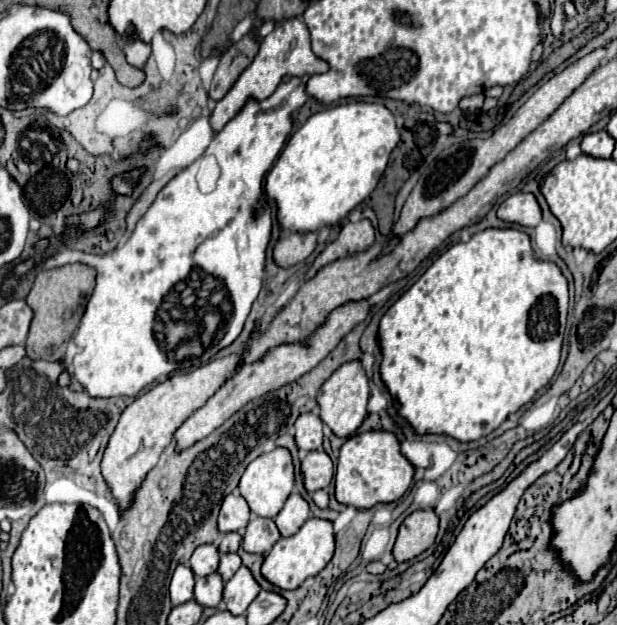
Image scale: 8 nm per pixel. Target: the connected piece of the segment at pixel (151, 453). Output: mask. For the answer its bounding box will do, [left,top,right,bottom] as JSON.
[102,352,240,508]

